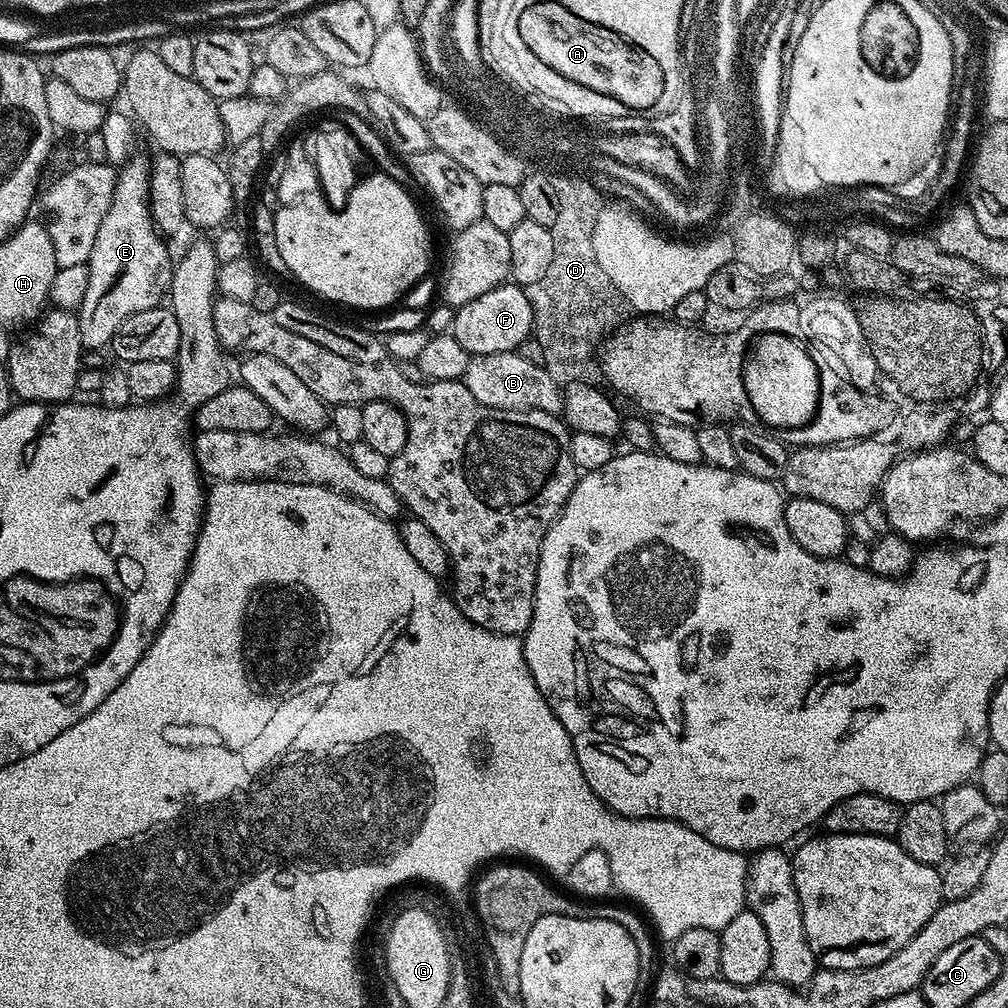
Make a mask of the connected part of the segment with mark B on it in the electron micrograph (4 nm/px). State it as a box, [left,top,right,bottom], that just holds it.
[462,351,564,413]

